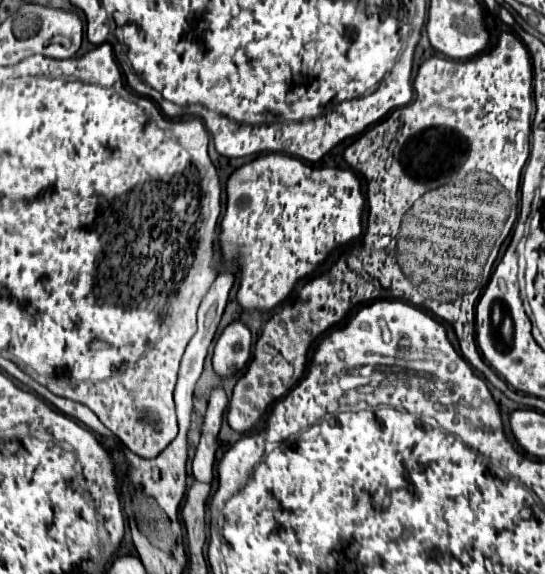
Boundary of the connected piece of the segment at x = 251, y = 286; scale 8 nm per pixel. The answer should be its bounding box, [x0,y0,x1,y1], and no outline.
[220,153,364,311]

